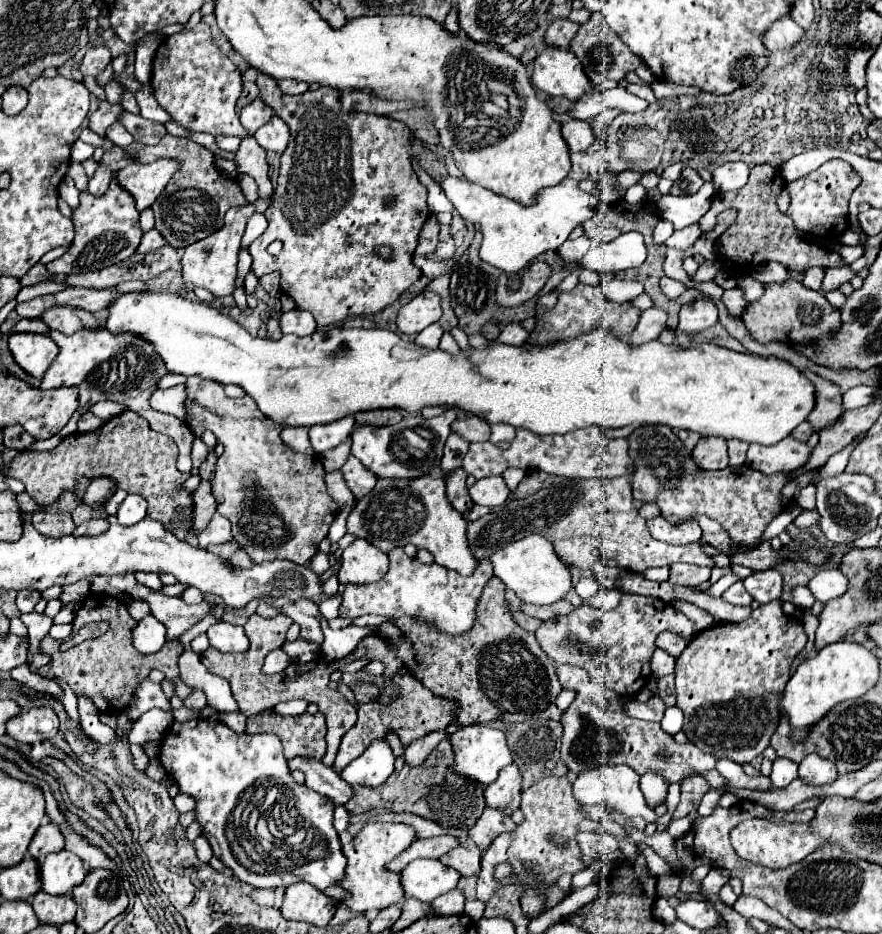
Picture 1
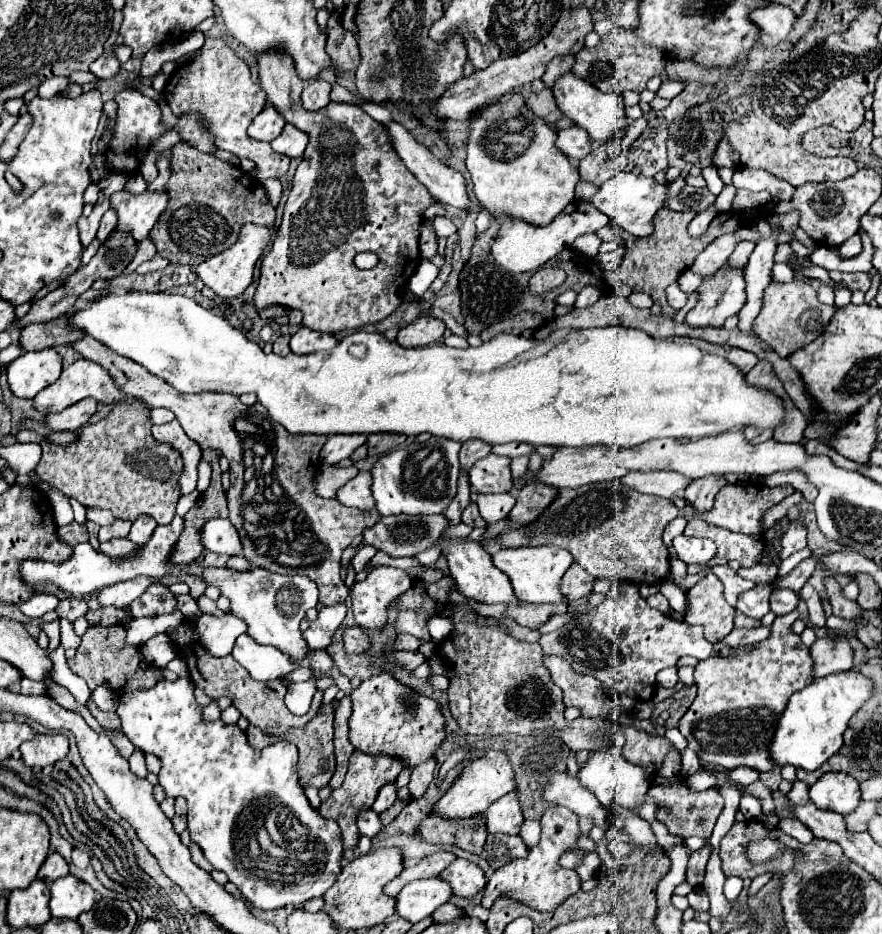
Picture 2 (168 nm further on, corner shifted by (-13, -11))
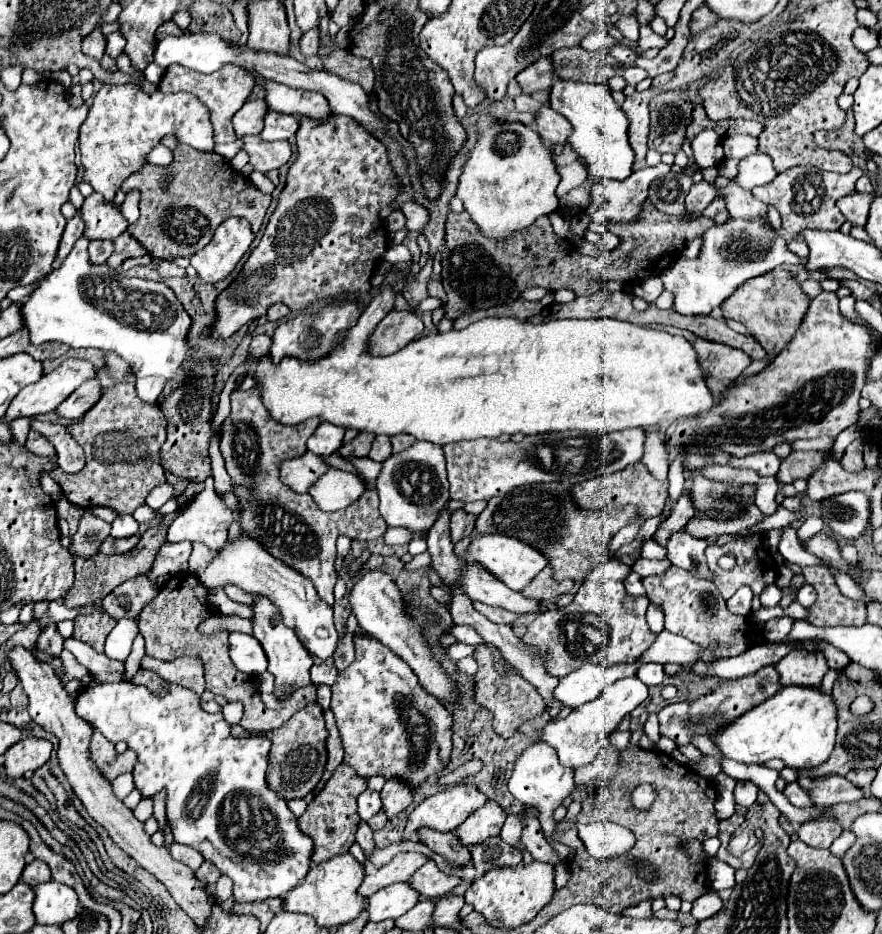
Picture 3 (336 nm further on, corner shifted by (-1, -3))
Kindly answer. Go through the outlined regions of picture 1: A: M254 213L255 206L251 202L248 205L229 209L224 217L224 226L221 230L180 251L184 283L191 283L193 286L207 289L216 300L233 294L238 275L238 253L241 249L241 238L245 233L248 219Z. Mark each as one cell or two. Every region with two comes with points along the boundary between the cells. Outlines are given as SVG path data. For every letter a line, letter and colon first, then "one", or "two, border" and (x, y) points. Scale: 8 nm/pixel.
A: one

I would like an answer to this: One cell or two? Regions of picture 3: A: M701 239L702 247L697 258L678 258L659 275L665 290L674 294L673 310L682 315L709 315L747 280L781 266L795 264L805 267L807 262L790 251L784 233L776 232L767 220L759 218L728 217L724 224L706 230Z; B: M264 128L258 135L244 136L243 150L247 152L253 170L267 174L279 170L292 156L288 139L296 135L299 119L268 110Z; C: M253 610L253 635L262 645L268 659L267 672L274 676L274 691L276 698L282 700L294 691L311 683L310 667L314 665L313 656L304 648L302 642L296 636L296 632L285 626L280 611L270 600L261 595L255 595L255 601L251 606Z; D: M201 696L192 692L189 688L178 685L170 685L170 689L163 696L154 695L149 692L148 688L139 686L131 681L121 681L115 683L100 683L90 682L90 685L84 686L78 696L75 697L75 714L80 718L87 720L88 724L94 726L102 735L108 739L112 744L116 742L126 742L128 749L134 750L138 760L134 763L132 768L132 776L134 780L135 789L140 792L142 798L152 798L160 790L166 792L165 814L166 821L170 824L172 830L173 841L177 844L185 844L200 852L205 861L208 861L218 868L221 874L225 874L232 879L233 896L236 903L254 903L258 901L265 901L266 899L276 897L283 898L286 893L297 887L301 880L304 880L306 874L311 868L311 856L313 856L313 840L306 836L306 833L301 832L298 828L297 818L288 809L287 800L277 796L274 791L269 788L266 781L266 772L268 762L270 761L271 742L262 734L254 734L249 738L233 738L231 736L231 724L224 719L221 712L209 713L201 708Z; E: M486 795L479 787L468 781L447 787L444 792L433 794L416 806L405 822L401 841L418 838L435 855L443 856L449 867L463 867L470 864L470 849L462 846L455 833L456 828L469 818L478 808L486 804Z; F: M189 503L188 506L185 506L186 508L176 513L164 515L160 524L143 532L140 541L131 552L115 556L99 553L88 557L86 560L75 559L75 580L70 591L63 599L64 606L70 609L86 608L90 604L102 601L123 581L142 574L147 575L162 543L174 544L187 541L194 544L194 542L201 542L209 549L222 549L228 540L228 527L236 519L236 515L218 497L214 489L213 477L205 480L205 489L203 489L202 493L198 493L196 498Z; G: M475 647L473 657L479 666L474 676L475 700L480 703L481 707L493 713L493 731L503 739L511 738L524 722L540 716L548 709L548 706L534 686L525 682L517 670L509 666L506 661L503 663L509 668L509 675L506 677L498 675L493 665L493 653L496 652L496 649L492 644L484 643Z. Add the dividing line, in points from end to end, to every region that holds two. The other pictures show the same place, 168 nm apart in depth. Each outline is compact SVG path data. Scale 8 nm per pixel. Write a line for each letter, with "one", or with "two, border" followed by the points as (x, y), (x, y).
A: one
B: two, border (258, 135), (266, 141), (281, 139), (287, 141)
C: one
D: one
E: two, border (454, 831), (443, 832), (431, 828), (420, 828), (415, 835), (416, 837)
F: two, border (178, 512), (166, 530), (165, 539), (167, 541)
G: one

